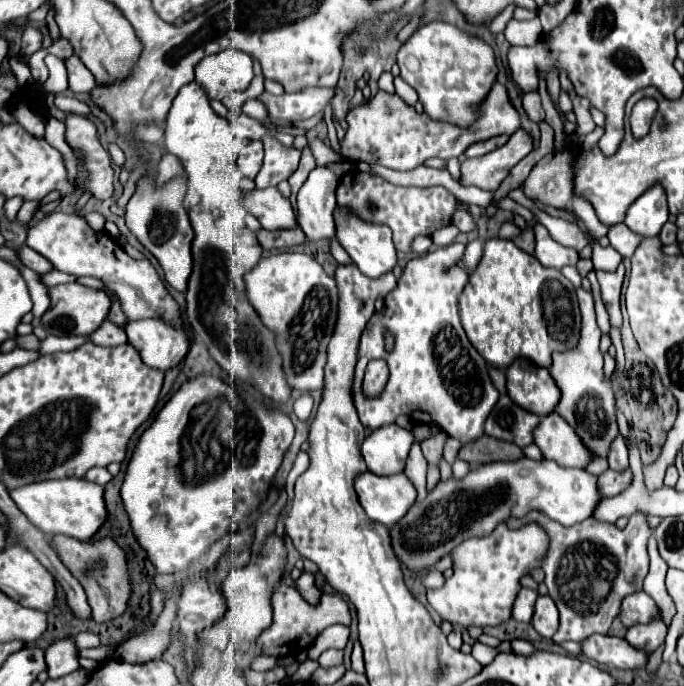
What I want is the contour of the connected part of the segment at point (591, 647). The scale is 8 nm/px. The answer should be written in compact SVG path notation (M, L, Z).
M592 635L582 643L582 649L588 659L616 669L642 669L650 657L644 649L632 647L626 639L610 635Z

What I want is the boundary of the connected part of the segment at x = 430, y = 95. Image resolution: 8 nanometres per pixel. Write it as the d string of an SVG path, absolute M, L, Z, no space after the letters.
M442 21L422 25L400 47L396 61L400 67L400 77L418 91L424 111L432 119L450 121L456 125L470 125L476 121L474 107L490 91L498 73L490 45Z

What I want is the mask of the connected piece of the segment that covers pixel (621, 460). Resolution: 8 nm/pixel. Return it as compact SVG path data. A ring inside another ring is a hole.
M618 435L612 441L610 451L608 451L608 463L610 463L610 469L616 469L616 471L622 471L628 467L628 451L626 451L622 435Z

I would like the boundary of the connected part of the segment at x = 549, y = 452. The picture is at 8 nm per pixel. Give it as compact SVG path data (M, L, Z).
M558 413L546 415L540 421L540 427L536 429L536 445L546 459L556 461L560 467L586 469L594 461L592 451Z

